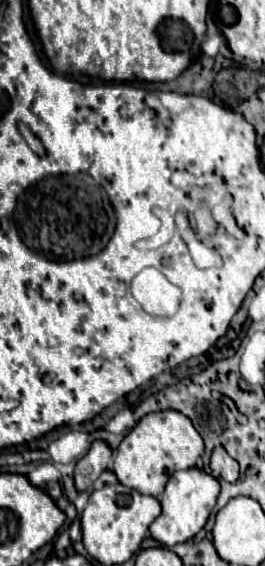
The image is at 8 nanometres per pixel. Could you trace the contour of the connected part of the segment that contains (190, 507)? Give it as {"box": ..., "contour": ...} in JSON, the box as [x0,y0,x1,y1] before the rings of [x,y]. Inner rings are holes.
{"box":[149,468,221,546],"contour":[[[187,468],[187,470],[175,472],[169,478],[169,482],[165,486],[165,492],[161,496],[163,512],[149,526],[151,536],[165,546],[175,546],[175,544],[191,540],[207,524],[209,514],[211,514],[211,510],[217,502],[219,490],[221,490],[219,480],[215,476],[203,472],[201,468]]]}

